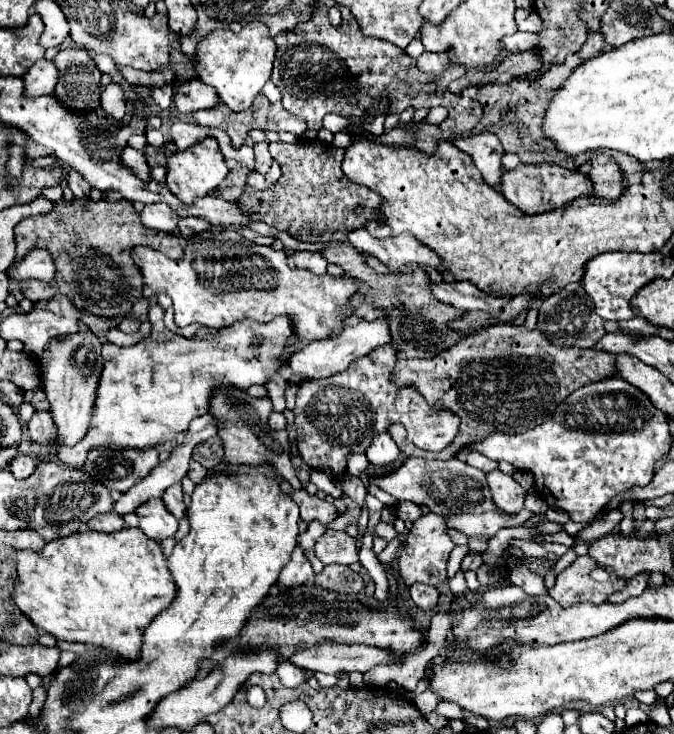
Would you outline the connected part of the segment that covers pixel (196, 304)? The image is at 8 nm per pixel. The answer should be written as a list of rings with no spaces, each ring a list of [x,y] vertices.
[[[213,228],[189,240],[179,262],[145,246],[135,248],[133,258],[143,272],[143,292],[149,288],[173,300],[175,324],[179,328],[199,322],[207,328],[221,330],[241,320],[271,322],[273,316],[287,316],[293,328],[292,338],[285,347],[289,354],[307,343],[339,334],[345,318],[337,310],[349,304],[361,284],[357,278],[349,276],[333,278],[329,274],[315,276],[305,270],[291,270],[283,250],[257,246],[221,228]]]

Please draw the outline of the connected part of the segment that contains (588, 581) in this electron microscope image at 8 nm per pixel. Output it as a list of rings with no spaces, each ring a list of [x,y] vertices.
[[[579,556],[571,566],[567,566],[559,576],[555,586],[549,590],[551,598],[561,606],[571,606],[577,602],[591,602],[603,604],[609,600],[611,594],[625,588],[625,582],[617,578],[615,582],[595,582],[589,574],[599,564],[589,556]]]

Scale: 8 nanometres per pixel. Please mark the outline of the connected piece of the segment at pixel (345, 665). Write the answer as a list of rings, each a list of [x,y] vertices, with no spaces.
[[[321,644],[309,650],[299,650],[289,658],[293,664],[307,668],[307,670],[319,670],[323,674],[337,674],[339,670],[347,672],[365,672],[371,670],[377,664],[399,664],[401,660],[393,662],[393,656],[385,654],[379,648],[373,646],[337,646],[337,644]]]

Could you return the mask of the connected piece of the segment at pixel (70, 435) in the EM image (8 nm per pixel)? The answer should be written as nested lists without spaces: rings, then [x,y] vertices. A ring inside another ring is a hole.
[[[79,326],[79,332],[69,334],[67,338],[55,338],[55,342],[47,344],[47,350],[43,352],[41,360],[41,374],[43,374],[43,390],[47,394],[47,400],[51,404],[51,416],[57,426],[57,440],[55,444],[77,444],[91,420],[91,408],[95,400],[95,390],[101,374],[101,358],[97,354],[99,338],[87,330],[87,326]],[[85,348],[85,360],[77,360],[77,352]]]

